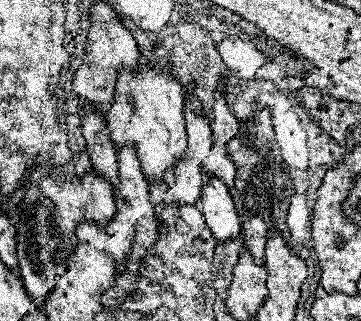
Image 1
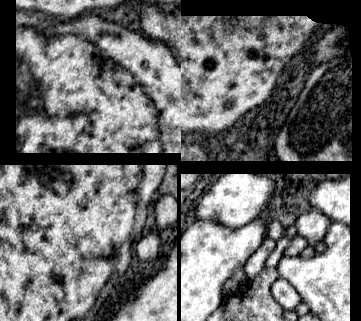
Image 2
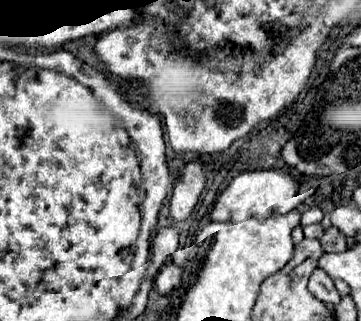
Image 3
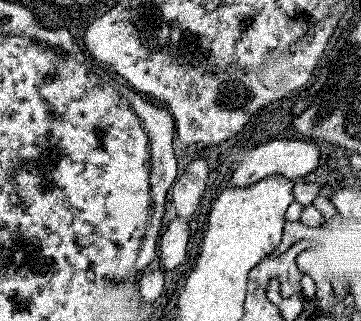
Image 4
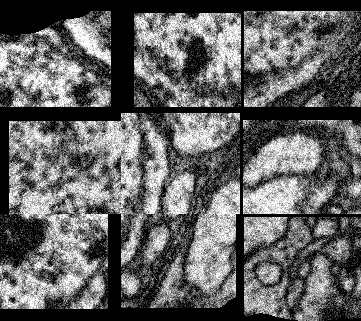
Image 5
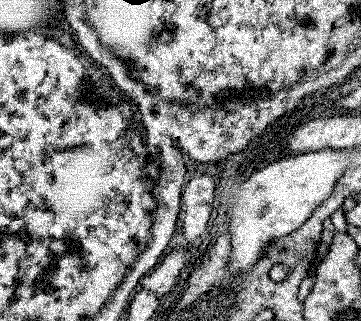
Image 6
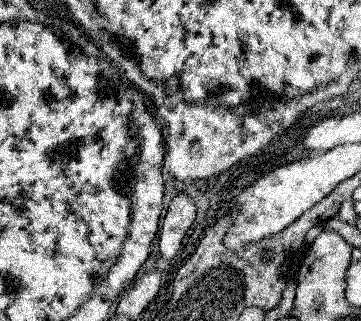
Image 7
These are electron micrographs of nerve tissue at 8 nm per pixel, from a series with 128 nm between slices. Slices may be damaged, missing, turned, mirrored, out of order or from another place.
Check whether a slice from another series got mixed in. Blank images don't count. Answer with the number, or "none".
1

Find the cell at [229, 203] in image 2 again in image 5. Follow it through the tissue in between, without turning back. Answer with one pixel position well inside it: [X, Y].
[280, 155]

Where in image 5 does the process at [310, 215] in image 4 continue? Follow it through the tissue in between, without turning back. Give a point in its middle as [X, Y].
[326, 228]

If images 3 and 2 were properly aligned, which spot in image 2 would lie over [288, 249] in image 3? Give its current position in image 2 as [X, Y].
[259, 250]

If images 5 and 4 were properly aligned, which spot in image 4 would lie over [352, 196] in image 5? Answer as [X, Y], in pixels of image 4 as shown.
[356, 180]

